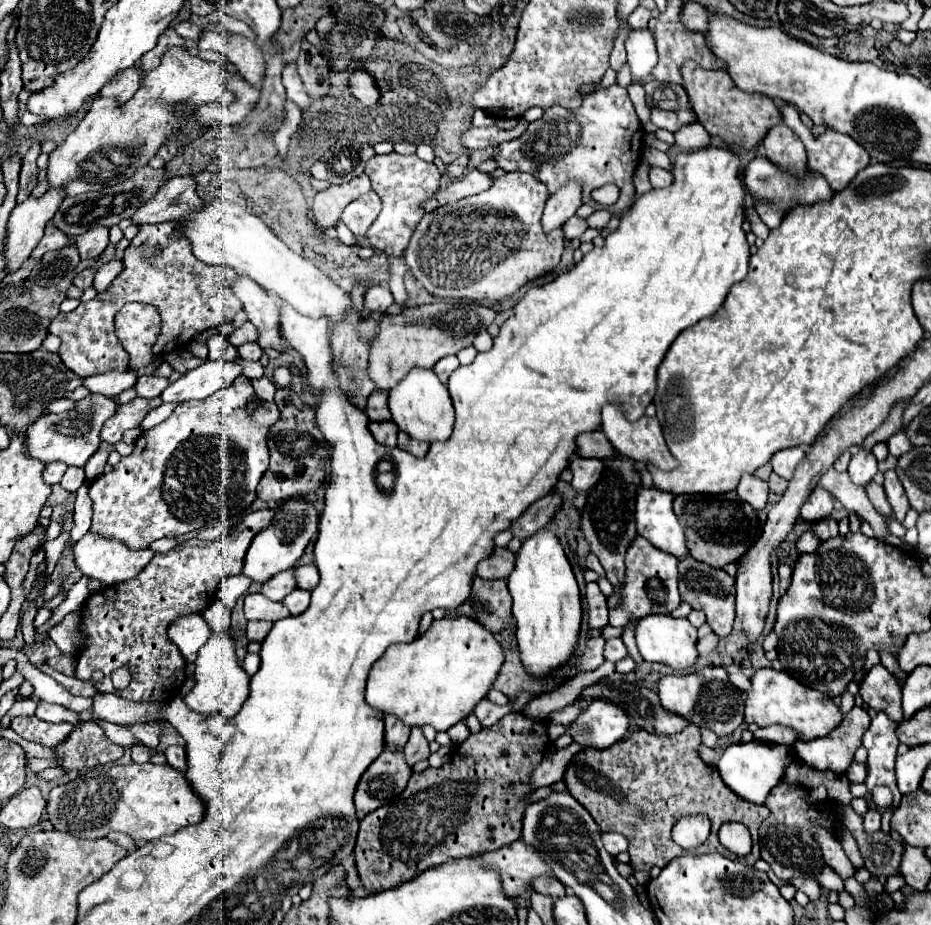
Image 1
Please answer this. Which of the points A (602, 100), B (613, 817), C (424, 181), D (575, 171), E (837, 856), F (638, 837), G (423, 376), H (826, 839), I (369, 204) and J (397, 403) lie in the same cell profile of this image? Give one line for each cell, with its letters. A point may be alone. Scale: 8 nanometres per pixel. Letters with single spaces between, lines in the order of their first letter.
A D
B F
C
E H
G J
I

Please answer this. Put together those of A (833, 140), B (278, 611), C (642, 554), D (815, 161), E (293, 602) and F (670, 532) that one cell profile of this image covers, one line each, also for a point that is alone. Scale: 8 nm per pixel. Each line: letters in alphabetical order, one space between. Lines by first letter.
A D
B
C
E
F

